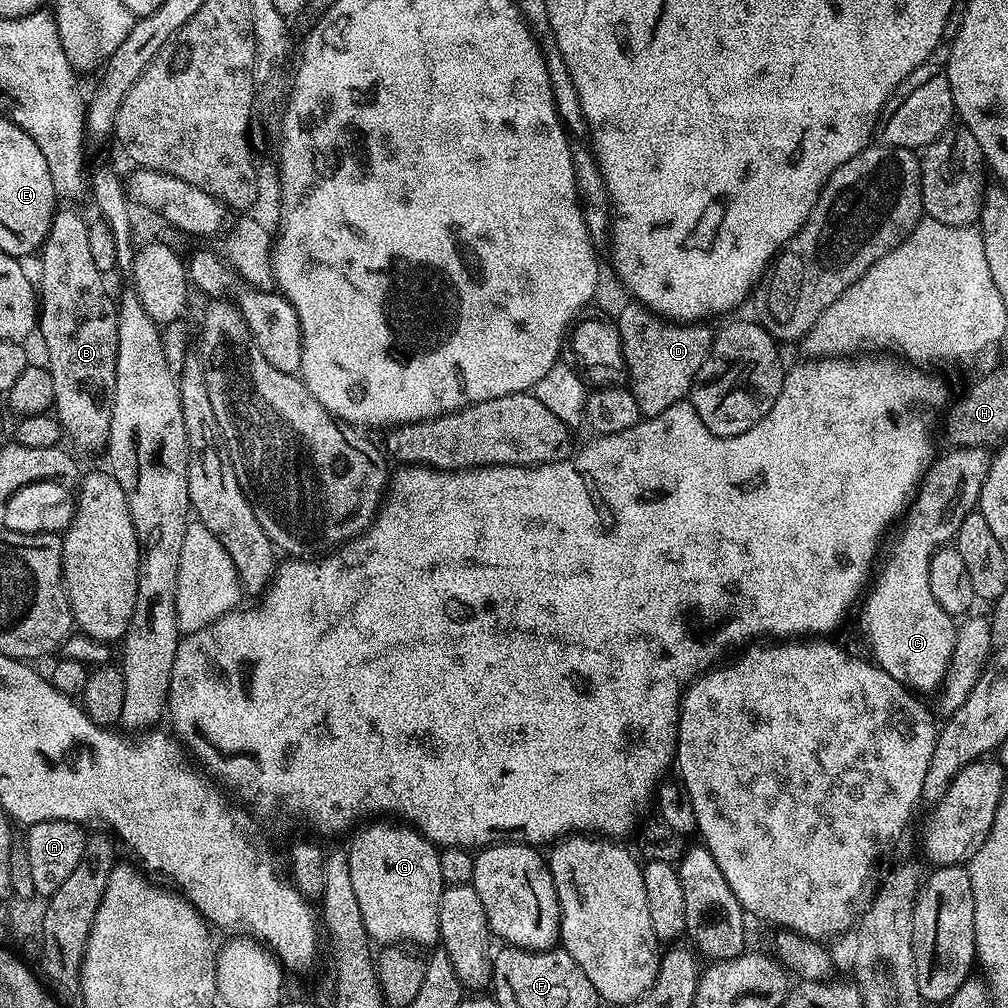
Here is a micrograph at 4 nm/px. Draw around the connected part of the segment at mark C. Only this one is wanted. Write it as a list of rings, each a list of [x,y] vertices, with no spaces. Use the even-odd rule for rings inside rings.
[[[955,447],[948,451],[952,452],[929,464],[910,507],[903,513],[904,525],[896,536],[896,545],[889,550],[880,573],[875,573],[863,597],[864,636],[872,651],[871,659],[890,678],[916,694],[935,693],[943,685],[958,627],[953,616],[946,614],[930,594],[930,558],[955,537],[962,518],[979,505],[980,485],[990,463],[984,448]]]

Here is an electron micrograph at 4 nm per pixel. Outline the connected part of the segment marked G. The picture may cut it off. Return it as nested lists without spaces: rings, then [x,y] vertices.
[[[404,822],[368,824],[346,844],[354,886],[369,941],[380,946],[409,942],[432,946],[440,939],[440,903],[446,887],[438,866],[437,845]]]

